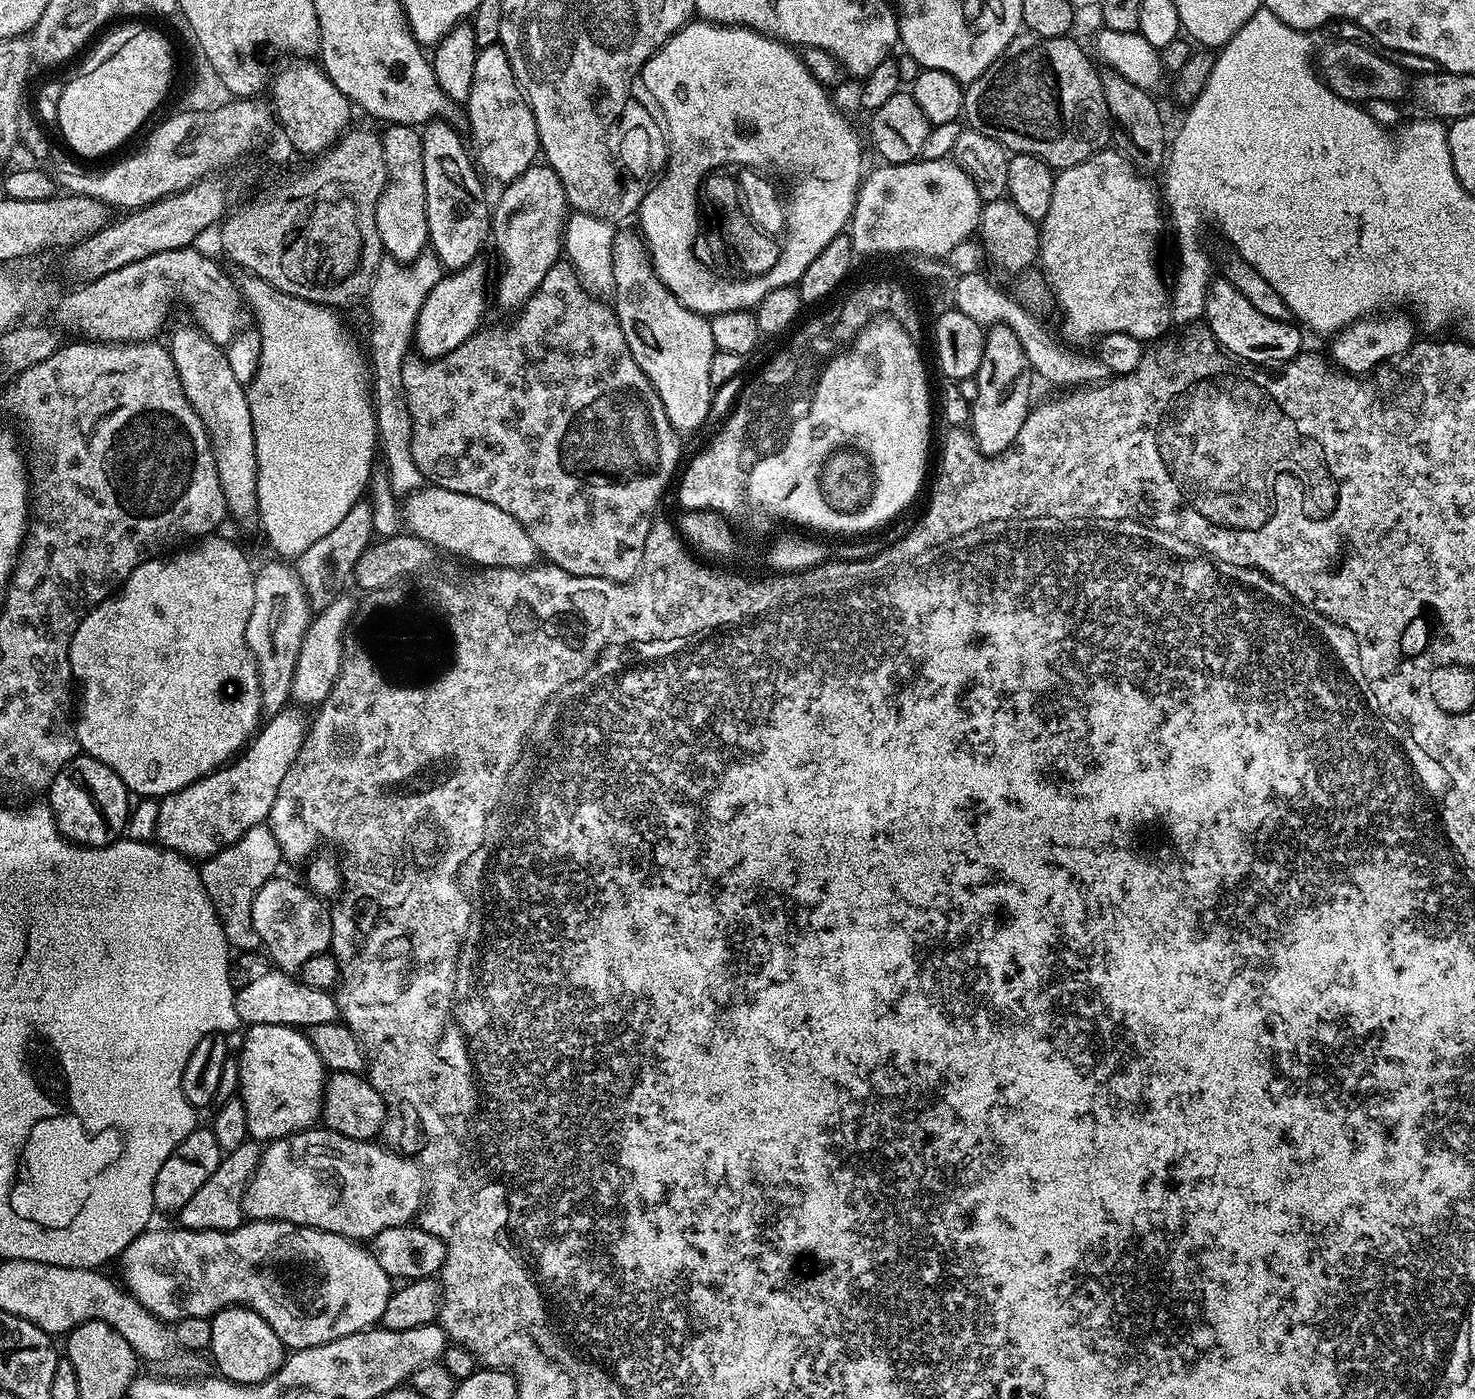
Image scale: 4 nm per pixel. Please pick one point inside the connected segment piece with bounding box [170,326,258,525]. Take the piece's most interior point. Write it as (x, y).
(210, 384)

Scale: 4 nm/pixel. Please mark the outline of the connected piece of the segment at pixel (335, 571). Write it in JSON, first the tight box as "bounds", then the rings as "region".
{"bounds":[294,500,373,612],"region":[[[361,500],[351,508],[349,514],[346,514],[333,530],[330,530],[330,534],[326,534],[323,538],[318,538],[318,540],[314,542],[314,545],[304,550],[303,553],[296,558],[294,570],[300,579],[301,587],[305,592],[309,607],[313,611],[319,612],[327,607],[331,601],[337,599],[337,596],[341,593],[339,592],[340,588],[343,586],[346,578],[348,577],[349,579],[355,571],[358,558],[360,558],[361,554],[368,548],[373,538],[372,507],[369,503]]]}

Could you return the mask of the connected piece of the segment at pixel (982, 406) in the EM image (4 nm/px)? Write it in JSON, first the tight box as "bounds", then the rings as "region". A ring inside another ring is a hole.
{"bounds":[970,324,1034,456],"region":[[[994,324],[985,331],[982,366],[978,366],[975,378],[978,398],[971,403],[970,431],[985,456],[997,456],[1018,438],[1018,430],[1022,430],[1022,422],[1026,422],[1033,403],[1034,376],[1028,366],[1026,350],[1022,350],[1022,342],[1010,326]]]}

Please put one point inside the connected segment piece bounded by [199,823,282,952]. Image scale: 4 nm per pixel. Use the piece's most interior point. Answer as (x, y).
(231, 878)

